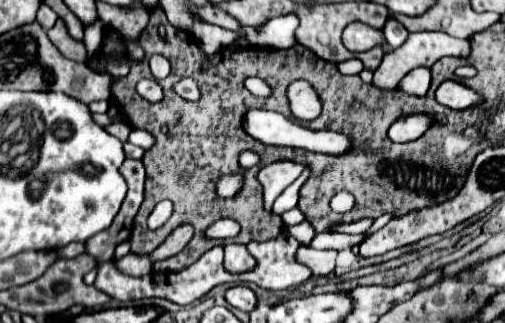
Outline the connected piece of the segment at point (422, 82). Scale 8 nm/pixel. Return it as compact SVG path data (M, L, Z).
M418 66L414 70L410 70L400 86L400 90L408 90L408 94L416 94L416 96L424 96L430 88L430 70L426 66Z

